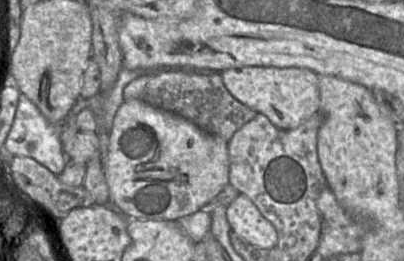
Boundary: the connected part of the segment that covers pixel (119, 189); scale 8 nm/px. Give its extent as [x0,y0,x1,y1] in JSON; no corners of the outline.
[105,99,229,220]

